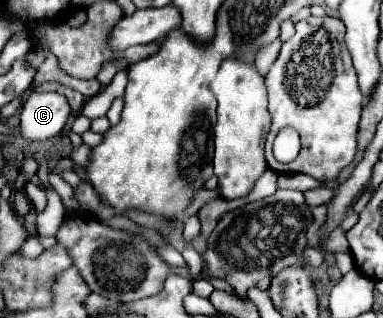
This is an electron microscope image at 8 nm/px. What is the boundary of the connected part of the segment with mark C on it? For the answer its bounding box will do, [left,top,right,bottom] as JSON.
[19,92,71,142]

